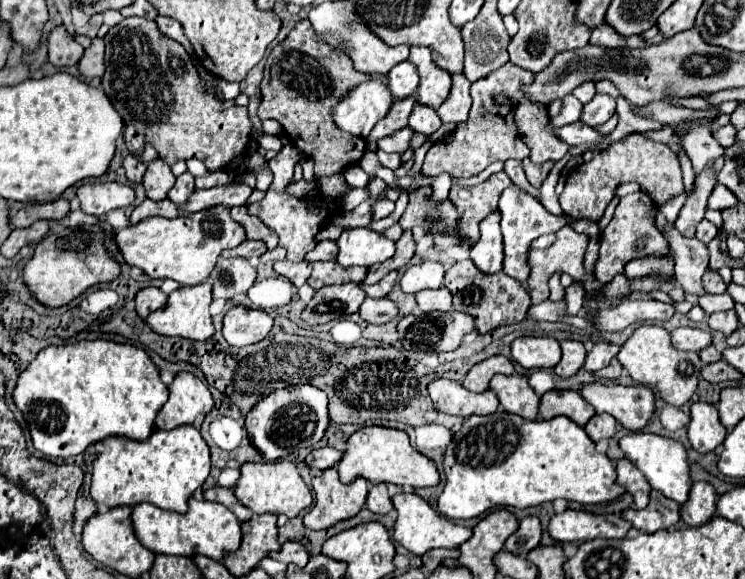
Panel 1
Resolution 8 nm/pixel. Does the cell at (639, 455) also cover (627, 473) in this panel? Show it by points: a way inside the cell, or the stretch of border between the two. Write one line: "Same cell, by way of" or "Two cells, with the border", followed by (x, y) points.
Two cells, with the border (624, 457), (628, 458), (645, 475), (645, 478), (649, 481), (649, 484), (651, 485), (652, 489)

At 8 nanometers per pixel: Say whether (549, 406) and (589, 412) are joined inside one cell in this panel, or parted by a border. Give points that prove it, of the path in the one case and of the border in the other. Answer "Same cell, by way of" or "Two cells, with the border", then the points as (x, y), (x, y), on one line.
Same cell, by way of (579, 410)

